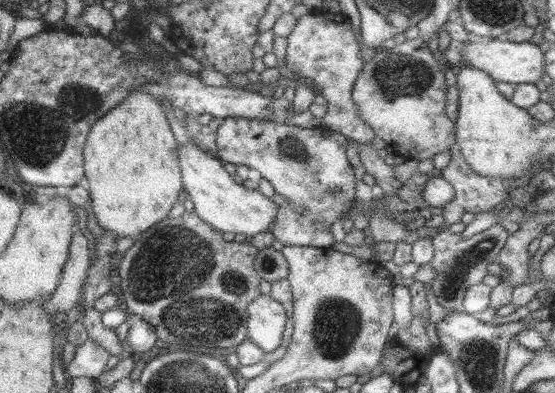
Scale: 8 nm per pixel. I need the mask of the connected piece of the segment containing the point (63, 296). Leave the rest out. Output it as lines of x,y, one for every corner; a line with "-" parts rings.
77,225
74,226
69,256
62,268
62,278
56,286
56,290
49,299
49,306
56,314
70,311
76,306
80,293
83,290
87,271
90,265
90,249
88,239

